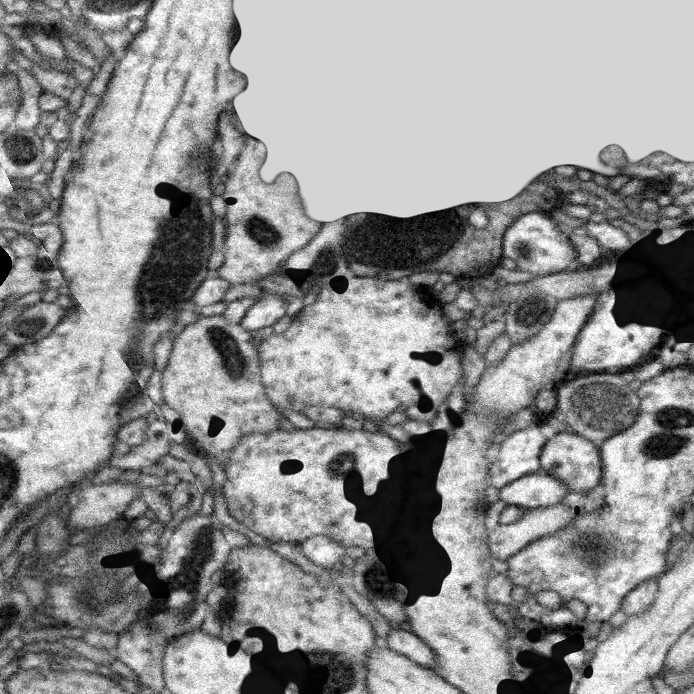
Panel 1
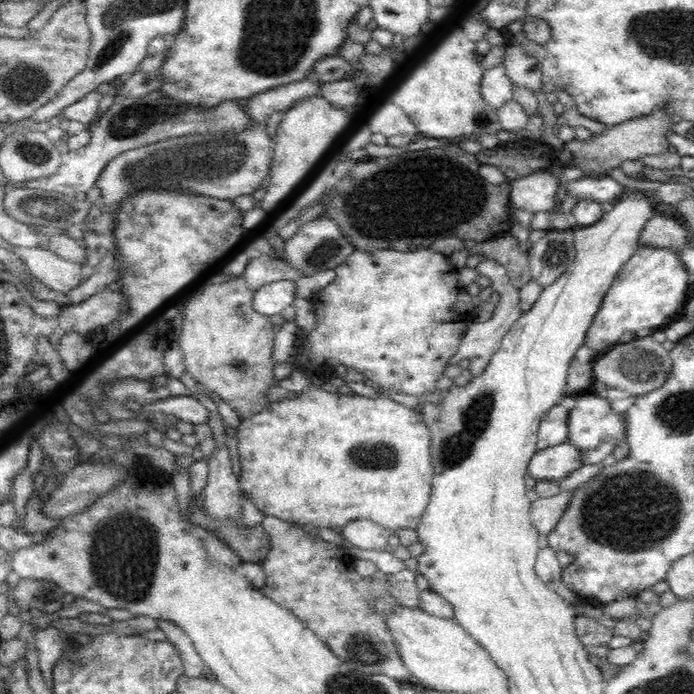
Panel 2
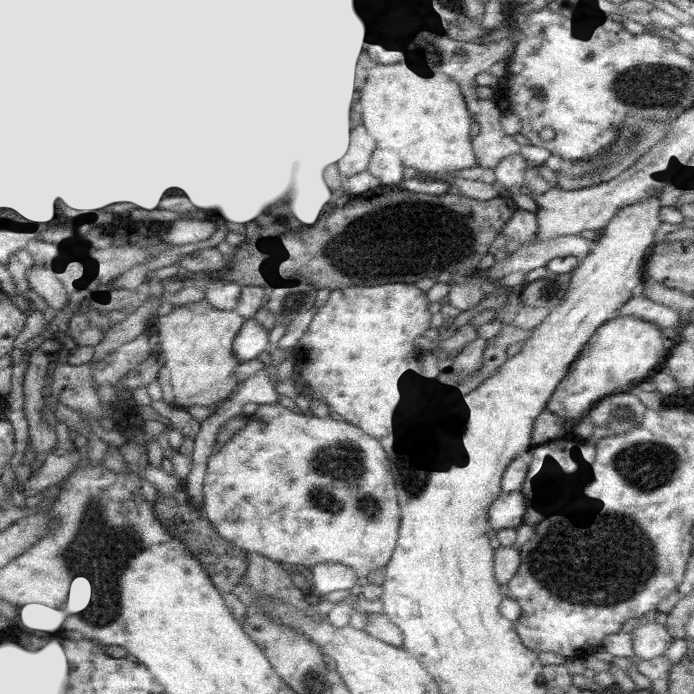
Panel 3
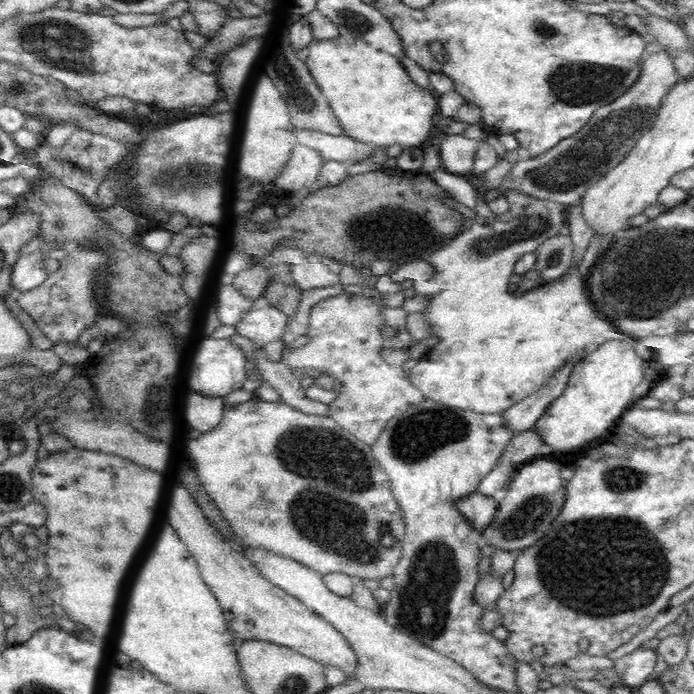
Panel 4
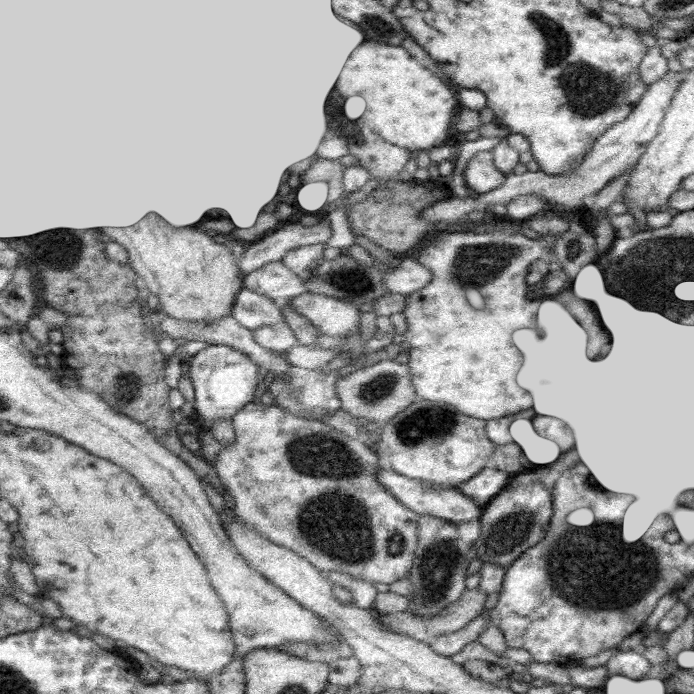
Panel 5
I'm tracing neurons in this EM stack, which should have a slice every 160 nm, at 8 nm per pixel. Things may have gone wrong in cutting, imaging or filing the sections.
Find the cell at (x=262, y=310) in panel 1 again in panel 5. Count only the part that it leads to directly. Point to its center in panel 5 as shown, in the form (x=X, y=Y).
(x=223, y=379)

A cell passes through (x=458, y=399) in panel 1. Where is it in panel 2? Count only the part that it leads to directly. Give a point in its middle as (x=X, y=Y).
(x=482, y=340)

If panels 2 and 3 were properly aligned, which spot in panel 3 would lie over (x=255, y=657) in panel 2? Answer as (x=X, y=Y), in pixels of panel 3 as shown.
(x=213, y=683)

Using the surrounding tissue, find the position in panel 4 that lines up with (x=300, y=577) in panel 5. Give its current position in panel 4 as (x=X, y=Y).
(x=291, y=574)

